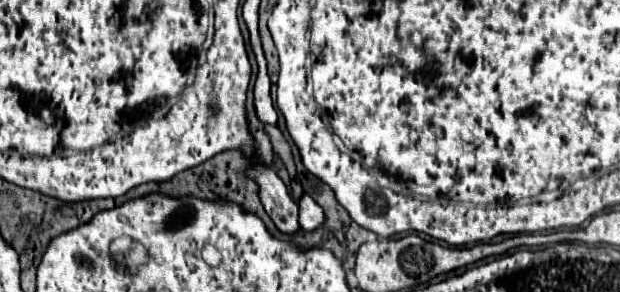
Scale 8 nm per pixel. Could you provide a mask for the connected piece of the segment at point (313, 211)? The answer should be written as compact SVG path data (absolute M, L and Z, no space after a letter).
M304 193L304 195L300 197L298 205L300 205L300 227L302 227L302 229L312 231L312 229L316 229L318 225L322 225L322 219L324 219L322 207L318 207L318 203L316 203L308 193Z

